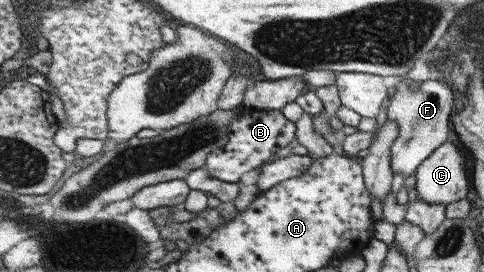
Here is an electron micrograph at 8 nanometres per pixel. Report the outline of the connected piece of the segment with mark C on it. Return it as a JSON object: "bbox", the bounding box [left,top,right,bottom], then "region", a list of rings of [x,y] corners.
{"bbox":[416,141,468,203],"region":[[[444,141],[440,147],[434,148],[432,153],[422,160],[416,167],[416,198],[426,203],[446,203],[460,200],[466,196],[468,190],[468,176],[466,176],[466,164],[464,154],[450,142]]]}

